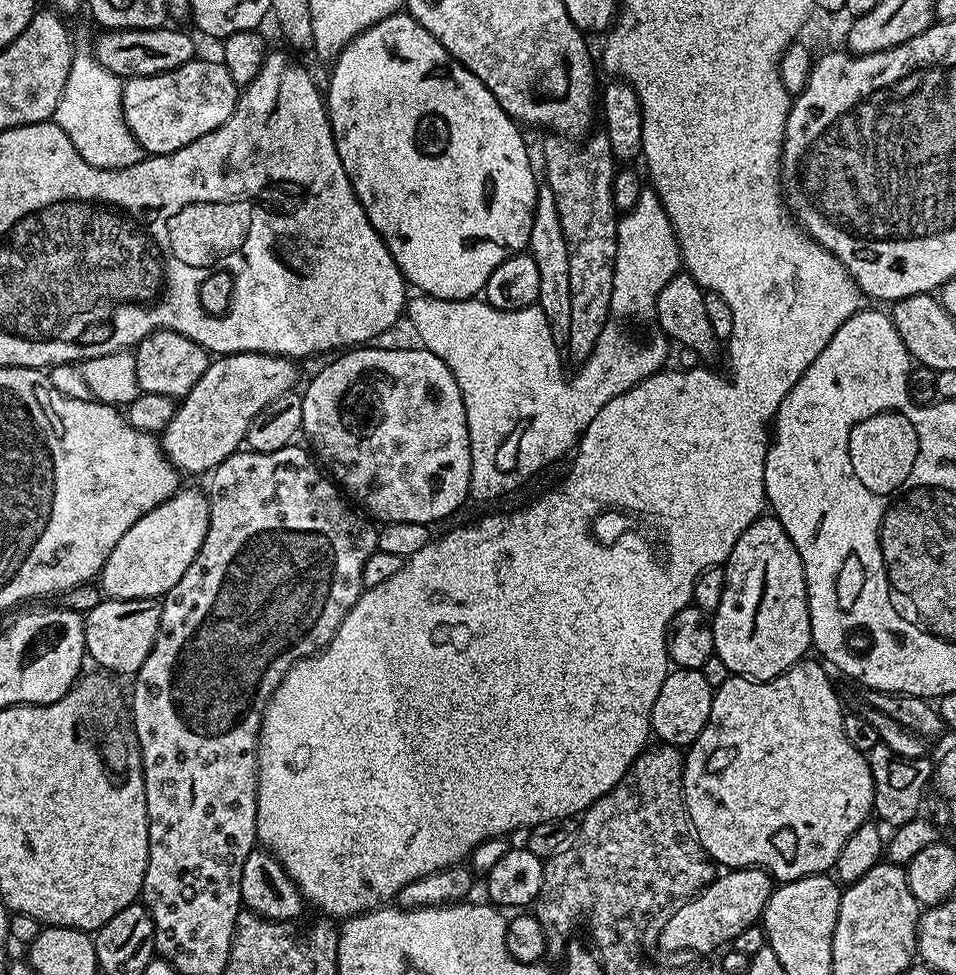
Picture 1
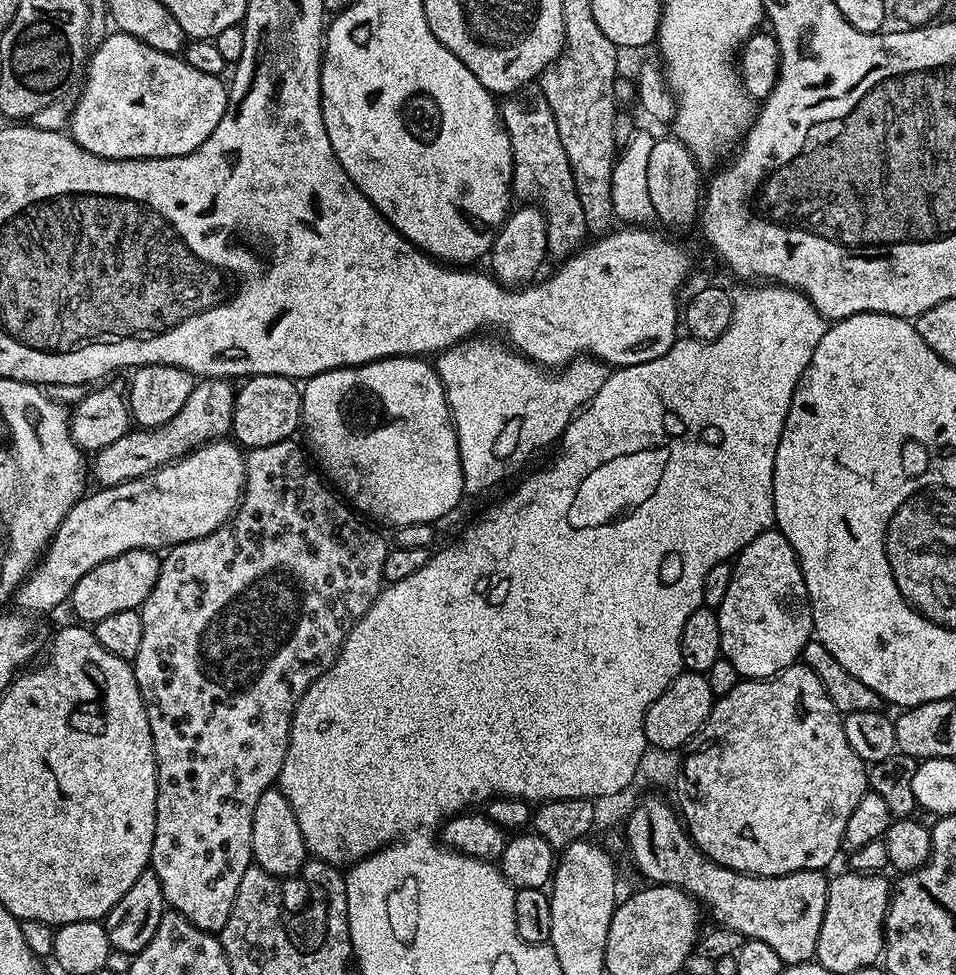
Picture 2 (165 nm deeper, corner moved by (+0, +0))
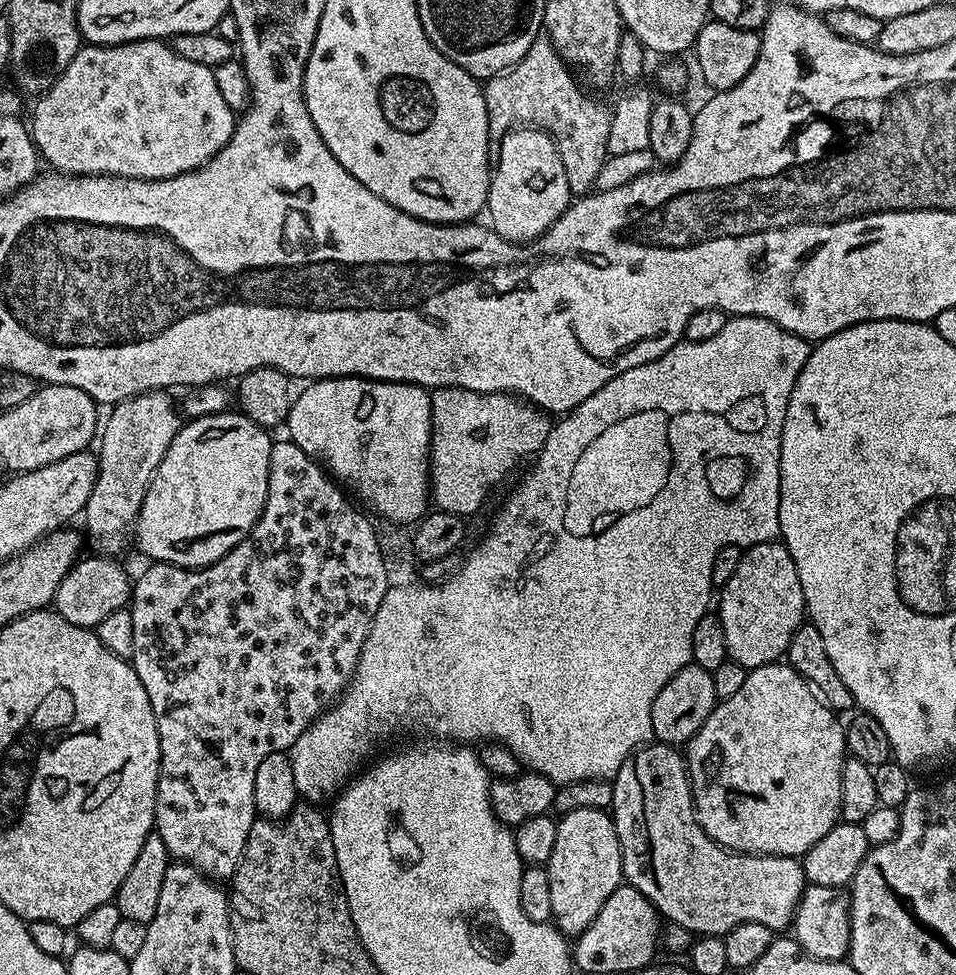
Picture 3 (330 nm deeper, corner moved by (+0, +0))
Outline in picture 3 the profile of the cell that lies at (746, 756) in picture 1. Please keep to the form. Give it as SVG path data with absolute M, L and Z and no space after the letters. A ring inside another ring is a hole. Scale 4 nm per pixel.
M777 662L751 669L742 682L742 687L730 698L719 701L716 708L706 718L706 722L693 734L686 745L686 763L688 766L688 781L692 783L692 801L696 807L696 817L702 830L716 844L730 852L742 852L750 856L794 856L803 857L805 852L818 842L818 838L826 838L835 824L841 823L840 803L842 802L842 766L846 759L844 742L845 725L839 724L837 713L826 707L818 699L815 690L793 670L787 662Z

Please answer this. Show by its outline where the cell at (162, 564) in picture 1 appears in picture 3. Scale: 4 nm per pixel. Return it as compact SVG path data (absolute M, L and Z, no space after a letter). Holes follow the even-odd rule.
M88 554L77 559L72 569L62 578L56 591L55 611L59 612L66 622L79 628L95 629L96 625L106 618L106 614L114 614L114 610L125 607L132 595L133 581L128 580L128 572L115 559L99 554Z

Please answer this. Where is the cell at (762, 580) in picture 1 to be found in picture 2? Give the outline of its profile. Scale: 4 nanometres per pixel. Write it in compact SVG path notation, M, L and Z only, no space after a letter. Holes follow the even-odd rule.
M779 530L758 534L758 538L754 538L754 542L747 544L740 555L735 557L730 590L726 590L726 598L722 598L716 617L718 630L722 634L720 650L723 659L728 660L742 678L767 680L803 657L804 647L814 636L812 607L808 601L806 582L802 578L796 551Z

